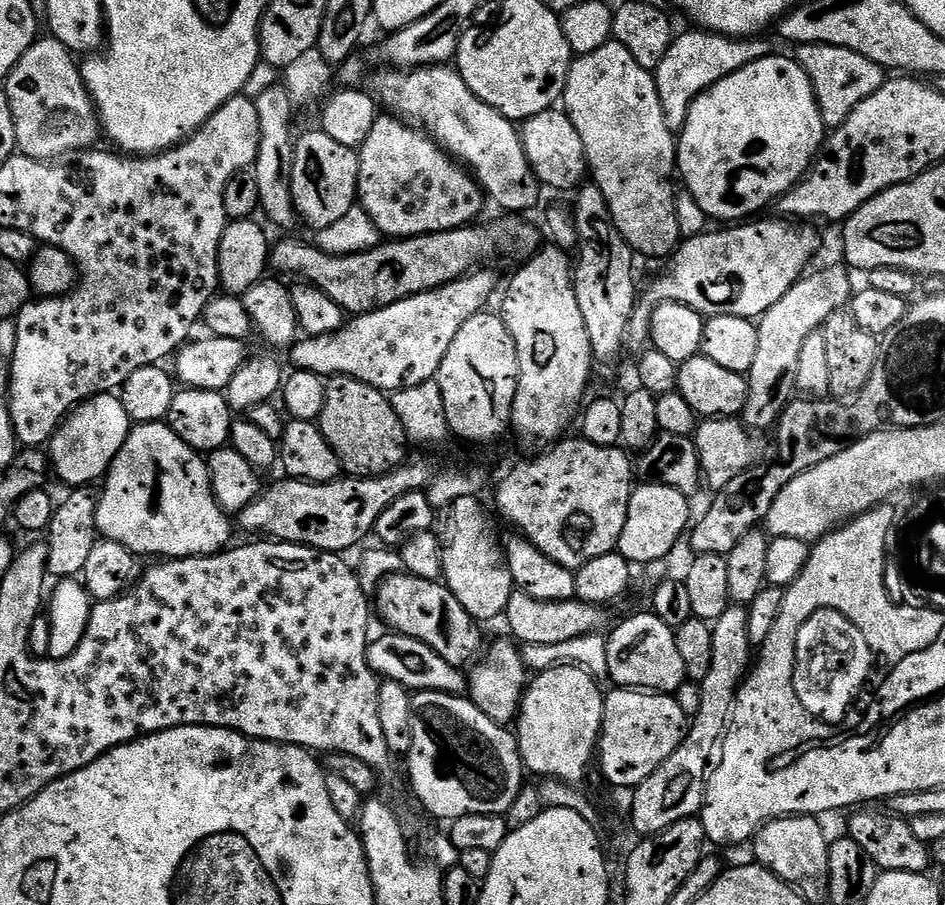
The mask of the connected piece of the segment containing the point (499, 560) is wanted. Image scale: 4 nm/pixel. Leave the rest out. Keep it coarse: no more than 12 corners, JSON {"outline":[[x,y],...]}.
{"outline":[[476,496],[442,522],[443,581],[486,624],[516,591],[507,551]]}

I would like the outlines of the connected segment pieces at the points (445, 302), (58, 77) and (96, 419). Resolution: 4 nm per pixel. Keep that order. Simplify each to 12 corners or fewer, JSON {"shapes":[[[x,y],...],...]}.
{"shapes":[[[495,274],[297,339],[291,367],[385,394],[435,381]],[[55,36],[2,92],[19,155],[56,162],[102,125],[77,57]],[[119,395],[92,396],[49,441],[53,473],[92,486],[134,427]]]}

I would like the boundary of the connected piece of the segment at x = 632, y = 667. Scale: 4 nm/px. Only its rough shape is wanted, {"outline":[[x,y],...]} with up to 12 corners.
{"outline":[[651,611],[607,633],[607,679],[674,694],[676,633]]}

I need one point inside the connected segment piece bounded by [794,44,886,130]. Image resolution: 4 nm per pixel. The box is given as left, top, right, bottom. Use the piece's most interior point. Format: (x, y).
(841, 78)

